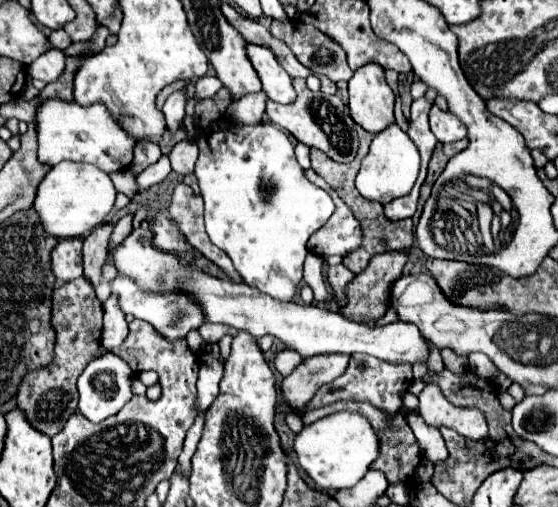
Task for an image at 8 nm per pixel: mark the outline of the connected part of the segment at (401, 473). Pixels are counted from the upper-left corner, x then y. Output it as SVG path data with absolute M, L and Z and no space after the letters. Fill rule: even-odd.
M337 400L329 406L323 406L319 410L309 410L309 412L303 412L301 420L305 426L309 426L311 422L327 416L327 414L333 414L337 410L349 410L349 412L361 412L365 418L369 418L369 422L373 424L373 428L377 428L377 434L381 436L381 456L373 462L373 470L381 470L387 480L393 484L393 482L413 482L413 470L415 470L415 464L421 462L421 450L419 450L419 444L413 436L413 430L409 428L409 424L405 424L405 418L399 414L395 414L393 418L387 418L381 410L377 410L375 406L371 404L365 404L365 402L351 402L351 400Z

